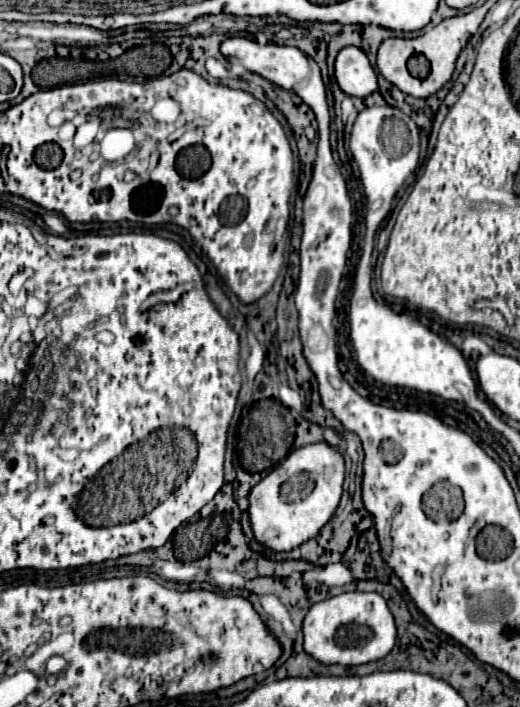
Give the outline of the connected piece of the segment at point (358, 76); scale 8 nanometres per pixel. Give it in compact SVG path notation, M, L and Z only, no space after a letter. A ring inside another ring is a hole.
M344 47L336 57L336 81L348 95L366 95L378 89L376 71L360 47Z

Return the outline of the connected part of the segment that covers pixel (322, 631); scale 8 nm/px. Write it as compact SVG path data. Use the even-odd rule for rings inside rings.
M350 591L314 603L304 617L304 651L320 663L362 665L382 659L396 643L396 623L380 593Z

